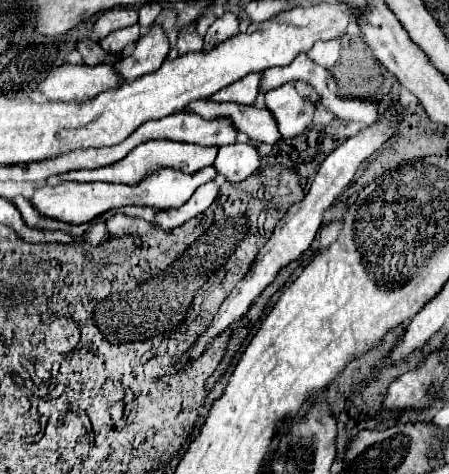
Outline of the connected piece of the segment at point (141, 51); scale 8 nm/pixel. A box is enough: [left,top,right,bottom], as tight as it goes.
[114,24,170,82]

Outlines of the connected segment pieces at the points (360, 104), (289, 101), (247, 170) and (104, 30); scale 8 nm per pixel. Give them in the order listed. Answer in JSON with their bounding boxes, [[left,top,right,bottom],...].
[[318,84,380,124],[266,82,316,138],[214,144,262,182],[94,8,138,38]]

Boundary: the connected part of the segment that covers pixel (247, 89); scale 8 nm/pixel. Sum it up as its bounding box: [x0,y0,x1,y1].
[210,74,262,104]

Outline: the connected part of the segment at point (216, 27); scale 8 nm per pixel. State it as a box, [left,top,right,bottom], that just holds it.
[204,12,240,50]

